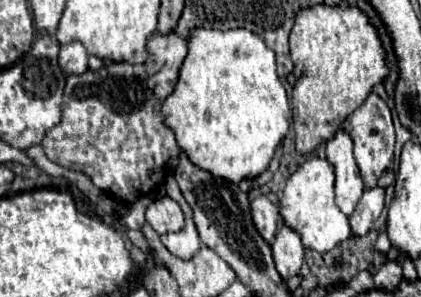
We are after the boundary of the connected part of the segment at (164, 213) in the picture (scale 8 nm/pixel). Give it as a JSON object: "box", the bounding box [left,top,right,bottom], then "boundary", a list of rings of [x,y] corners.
{"box":[146,195,186,235],"boundary":[[[168,195],[154,201],[148,211],[146,211],[146,219],[148,223],[162,235],[162,233],[168,233],[168,231],[180,231],[186,223],[186,217],[184,217],[184,211],[180,209],[180,205],[170,199]]]}

